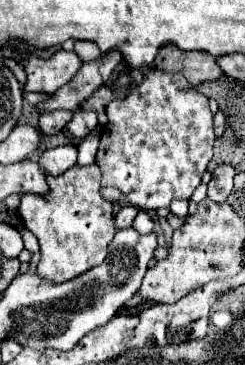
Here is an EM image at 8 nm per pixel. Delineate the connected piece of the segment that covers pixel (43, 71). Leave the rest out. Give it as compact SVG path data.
M58 51L50 59L26 55L22 65L28 73L24 91L36 91L36 93L50 95L56 89L60 89L62 85L66 85L76 75L82 61L74 51Z

